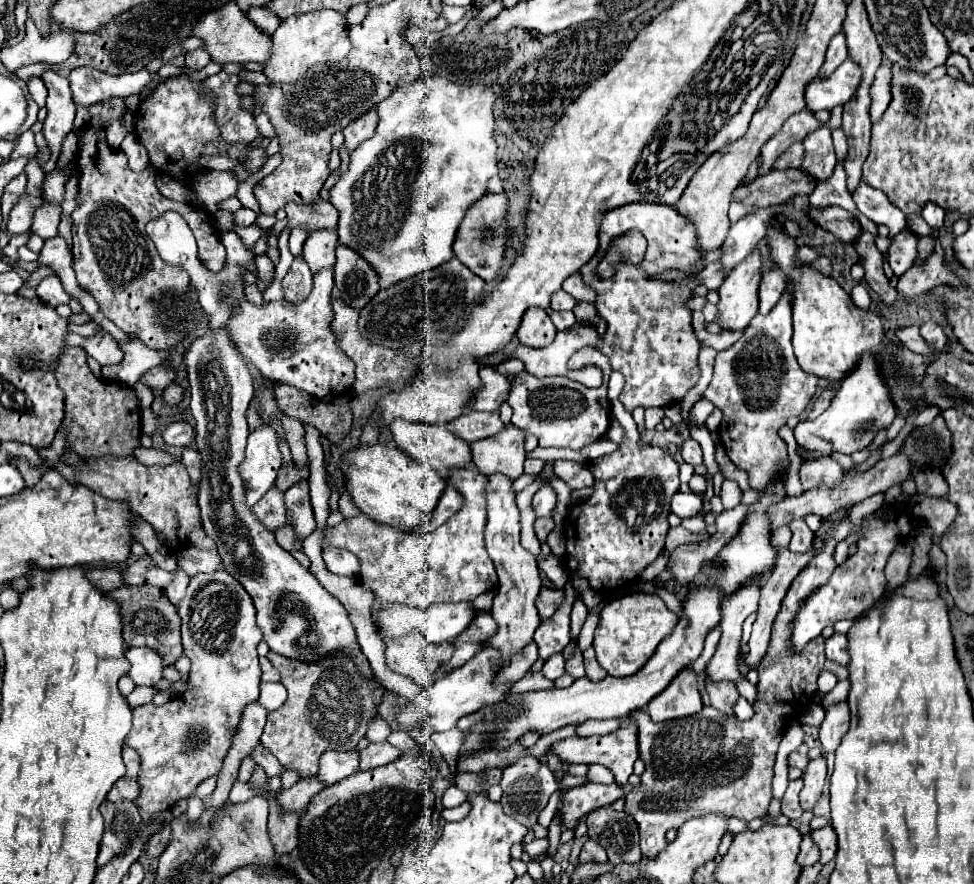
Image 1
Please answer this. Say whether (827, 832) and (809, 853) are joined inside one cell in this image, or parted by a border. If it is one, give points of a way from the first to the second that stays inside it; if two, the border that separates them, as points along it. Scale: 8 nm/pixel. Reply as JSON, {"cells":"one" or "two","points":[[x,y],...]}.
{"cells":"two","points":[[808,835],[811,837],[811,840],[819,847],[819,861]]}

